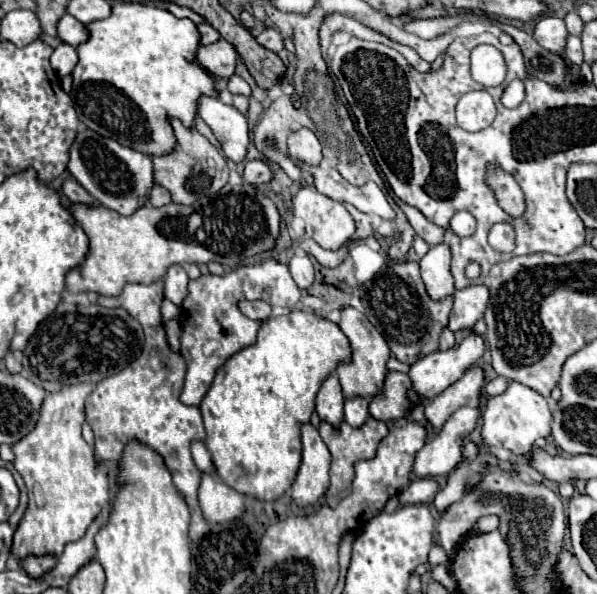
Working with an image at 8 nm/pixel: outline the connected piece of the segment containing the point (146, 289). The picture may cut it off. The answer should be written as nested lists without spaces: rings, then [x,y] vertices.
[[[156,281],[152,285],[128,283],[120,297],[98,297],[98,303],[104,307],[124,307],[144,329],[146,343],[140,359],[126,367],[124,371],[102,379],[96,389],[86,399],[86,421],[90,423],[96,443],[94,457],[98,463],[108,467],[110,475],[118,475],[118,465],[122,459],[122,451],[130,441],[138,441],[150,449],[154,449],[166,463],[166,469],[172,473],[172,483],[178,493],[184,497],[190,507],[190,539],[192,543],[200,541],[206,533],[210,533],[210,525],[204,519],[198,505],[198,485],[200,485],[200,469],[194,465],[190,455],[190,445],[194,441],[204,441],[204,425],[198,407],[182,405],[178,399],[184,385],[186,363],[182,355],[174,355],[168,341],[160,315],[164,283]]]

